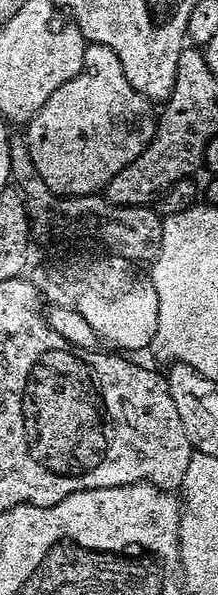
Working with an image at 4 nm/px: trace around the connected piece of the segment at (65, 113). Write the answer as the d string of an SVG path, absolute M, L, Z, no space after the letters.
M88 43L81 71L73 81L65 81L45 105L26 124L25 138L35 172L45 181L49 190L60 197L69 195L94 195L102 192L110 179L117 177L125 165L137 161L155 135L157 111L150 99L147 99L125 77L117 53L105 45Z

